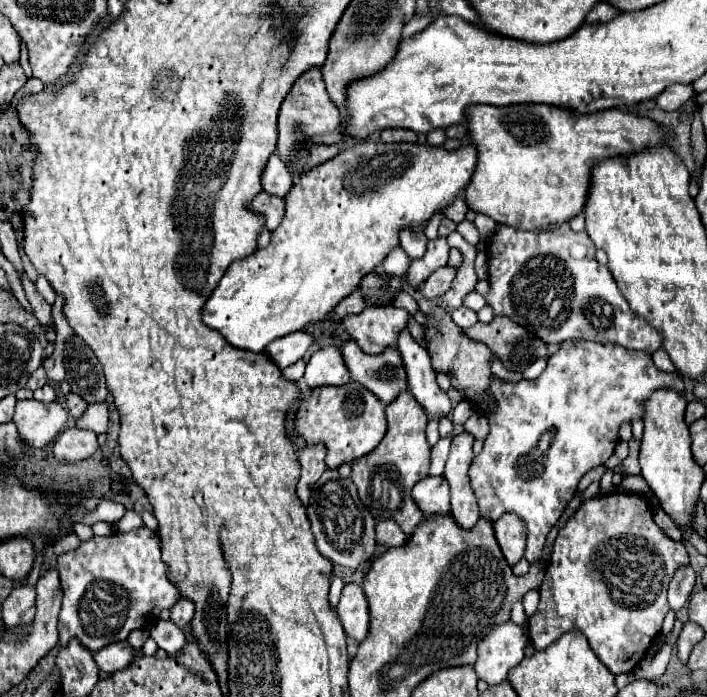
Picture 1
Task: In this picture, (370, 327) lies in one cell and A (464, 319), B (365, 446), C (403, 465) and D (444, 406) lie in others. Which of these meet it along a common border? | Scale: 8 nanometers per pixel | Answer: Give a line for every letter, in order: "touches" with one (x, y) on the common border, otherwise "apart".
A: apart
B: apart
C: apart
D: touches (399, 336)

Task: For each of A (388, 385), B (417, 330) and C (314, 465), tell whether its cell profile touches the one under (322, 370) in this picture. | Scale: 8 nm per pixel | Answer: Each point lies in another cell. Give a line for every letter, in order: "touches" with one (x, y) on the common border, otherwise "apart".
A: touches (345, 363)
B: apart
C: apart

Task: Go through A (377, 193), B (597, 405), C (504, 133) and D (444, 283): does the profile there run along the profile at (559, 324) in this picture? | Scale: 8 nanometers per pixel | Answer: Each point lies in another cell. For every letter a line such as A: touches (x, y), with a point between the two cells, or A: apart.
A: apart
B: touches (607, 342)
C: touches (531, 230)
D: apart

